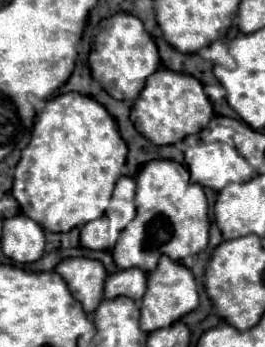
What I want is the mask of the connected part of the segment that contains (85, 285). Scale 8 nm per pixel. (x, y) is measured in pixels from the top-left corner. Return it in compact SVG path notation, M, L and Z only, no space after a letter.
M87 257L63 259L55 271L63 277L69 291L79 299L87 313L93 313L95 307L103 301L103 283L105 283L105 267L101 261Z

